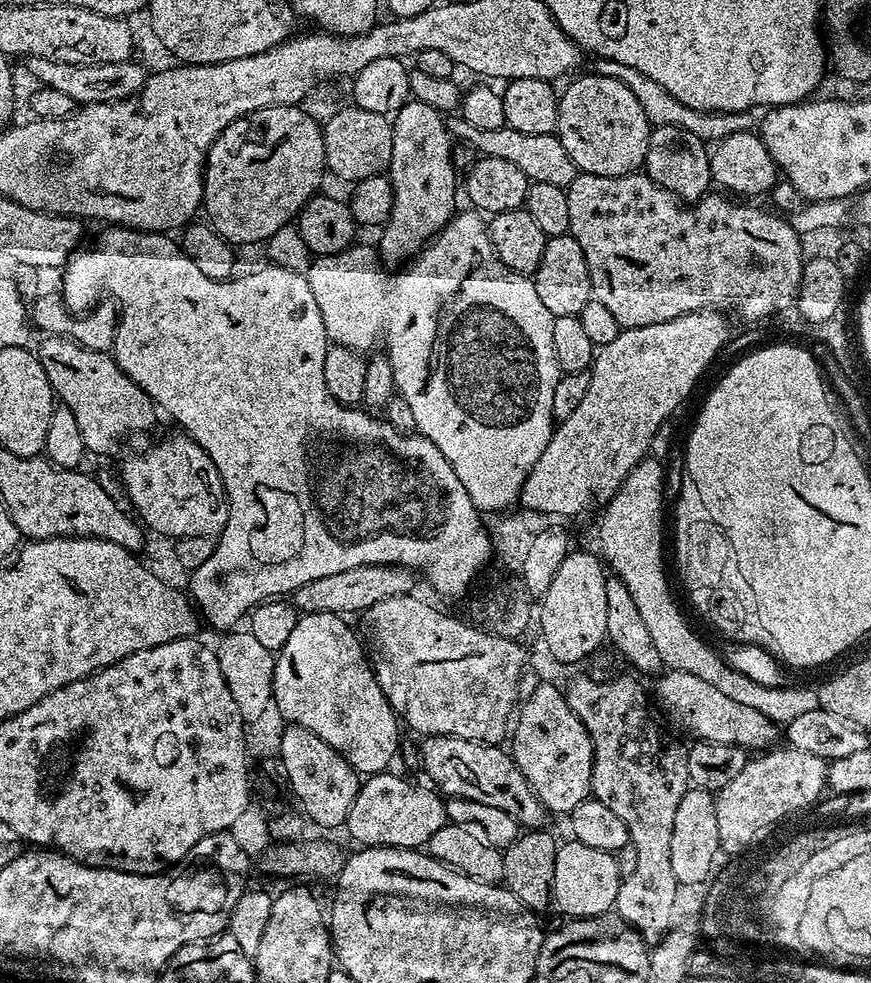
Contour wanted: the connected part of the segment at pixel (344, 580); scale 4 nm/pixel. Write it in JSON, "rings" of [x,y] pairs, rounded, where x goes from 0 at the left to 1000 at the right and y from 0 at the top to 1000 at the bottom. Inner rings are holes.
{"rings":[[[431,574],[429,576],[406,576],[406,580],[393,580],[393,584],[374,584],[374,588],[361,588],[351,596],[334,603],[333,610],[346,624],[385,623],[417,625],[429,612],[439,612],[439,608],[466,606],[474,601],[474,583],[455,574]]]}

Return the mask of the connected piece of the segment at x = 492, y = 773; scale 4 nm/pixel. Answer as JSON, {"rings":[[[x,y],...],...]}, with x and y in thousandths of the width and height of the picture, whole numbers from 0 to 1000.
{"rings":[[[488,749],[481,755],[487,785],[511,811],[555,816],[571,824],[581,824],[581,828],[594,834],[602,844],[626,841],[626,820],[604,796],[599,783],[595,783],[588,774],[587,764],[579,762],[577,765],[577,760],[568,757],[555,757],[552,753],[536,753],[525,749]]]}

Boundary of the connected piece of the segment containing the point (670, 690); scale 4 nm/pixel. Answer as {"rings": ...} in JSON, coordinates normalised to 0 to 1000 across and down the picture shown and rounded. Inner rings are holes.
{"rings":[[[770,682],[763,683],[753,694],[752,715],[754,712],[762,719],[763,726],[783,744],[799,749],[794,751],[800,754],[845,757],[855,763],[882,763],[892,756],[893,739],[887,732],[879,730],[879,726],[870,726],[866,718],[852,718],[852,714],[843,714],[843,710],[829,706],[824,698],[815,698],[815,694],[806,694],[806,690],[797,690],[797,686]]]}

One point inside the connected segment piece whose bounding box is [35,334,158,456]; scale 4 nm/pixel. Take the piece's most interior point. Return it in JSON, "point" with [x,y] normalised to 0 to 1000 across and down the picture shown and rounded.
{"point":[123,411]}

